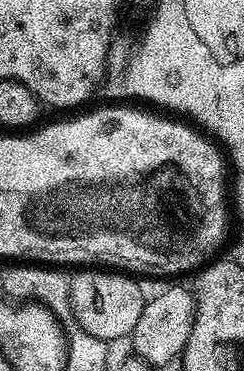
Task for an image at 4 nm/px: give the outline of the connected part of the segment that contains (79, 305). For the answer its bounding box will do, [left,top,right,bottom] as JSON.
[70,270,148,342]

